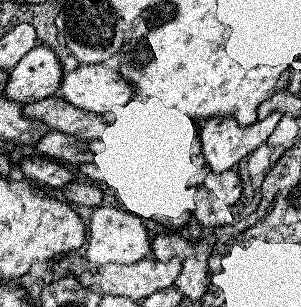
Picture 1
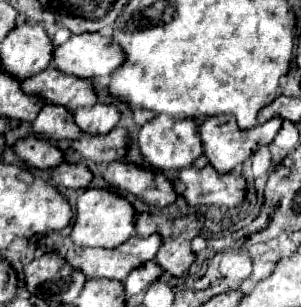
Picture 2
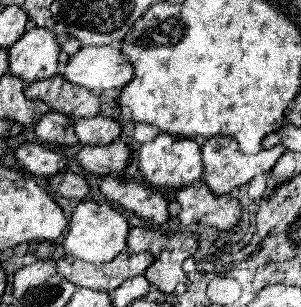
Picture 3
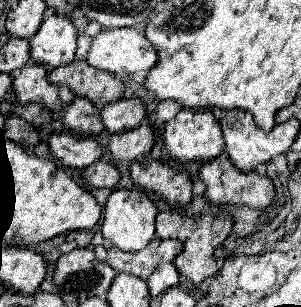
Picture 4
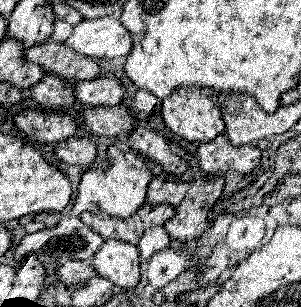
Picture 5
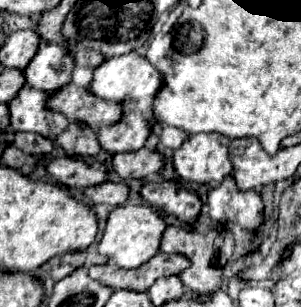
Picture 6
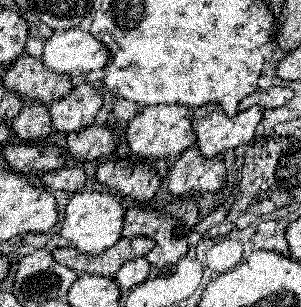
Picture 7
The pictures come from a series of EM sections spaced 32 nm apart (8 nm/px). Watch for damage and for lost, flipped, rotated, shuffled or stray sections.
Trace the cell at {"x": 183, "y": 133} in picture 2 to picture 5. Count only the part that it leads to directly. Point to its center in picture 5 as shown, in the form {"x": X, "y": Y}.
{"x": 197, "y": 119}

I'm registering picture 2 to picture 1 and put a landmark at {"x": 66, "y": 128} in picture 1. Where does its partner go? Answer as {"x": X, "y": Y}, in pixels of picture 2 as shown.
{"x": 57, "y": 102}

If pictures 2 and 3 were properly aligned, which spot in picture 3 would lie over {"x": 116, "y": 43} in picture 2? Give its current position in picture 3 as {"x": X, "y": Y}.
{"x": 122, "y": 58}

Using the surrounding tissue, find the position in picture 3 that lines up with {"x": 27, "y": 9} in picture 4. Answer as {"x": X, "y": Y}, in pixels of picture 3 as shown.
{"x": 11, "y": 17}

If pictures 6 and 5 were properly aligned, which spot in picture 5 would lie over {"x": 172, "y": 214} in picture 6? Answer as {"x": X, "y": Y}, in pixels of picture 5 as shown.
{"x": 160, "y": 163}

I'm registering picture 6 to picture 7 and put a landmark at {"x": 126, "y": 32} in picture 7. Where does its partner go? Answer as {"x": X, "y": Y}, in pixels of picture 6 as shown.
{"x": 186, "y": 57}

